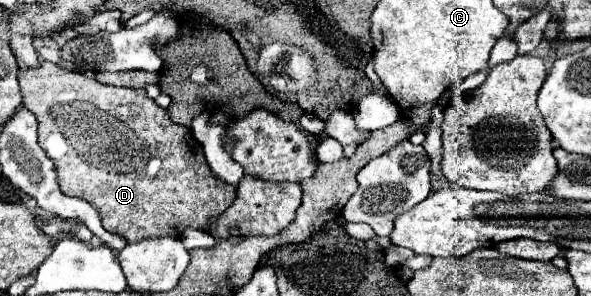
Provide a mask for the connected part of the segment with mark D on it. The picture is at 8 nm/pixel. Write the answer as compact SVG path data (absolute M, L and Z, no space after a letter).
M42 61L42 65L38 69L22 69L20 75L20 89L22 89L22 105L26 109L30 109L36 119L38 119L38 135L40 135L40 147L44 149L44 153L52 159L56 173L58 173L58 183L64 195L70 197L80 197L84 201L88 201L90 205L94 205L102 217L102 227L110 233L118 233L122 235L128 243L134 241L142 241L142 239L150 239L150 237L182 237L184 229L192 227L192 229L200 229L200 231L208 231L210 223L222 215L236 199L236 187L230 187L228 183L222 183L220 179L214 179L214 173L210 171L206 159L204 159L204 151L202 145L198 141L192 139L192 131L188 127L182 127L178 123L172 123L166 109L158 107L146 93L144 89L130 89L130 87L112 87L112 85L102 85L98 83L94 77L90 77L88 73L80 73L80 71L66 71L54 63Z

